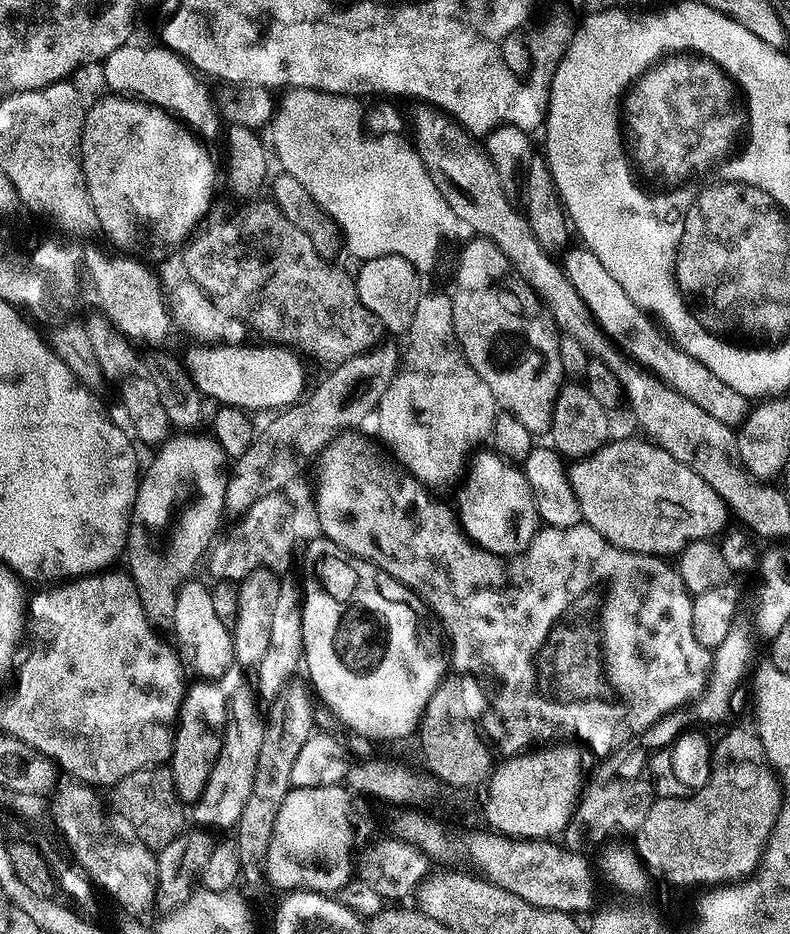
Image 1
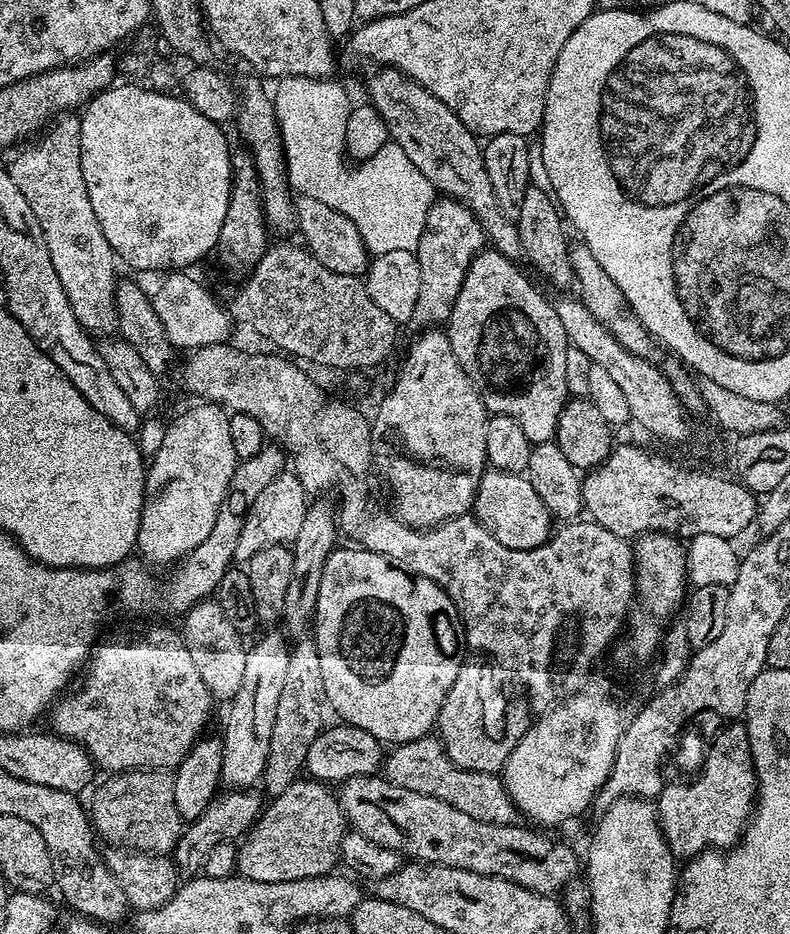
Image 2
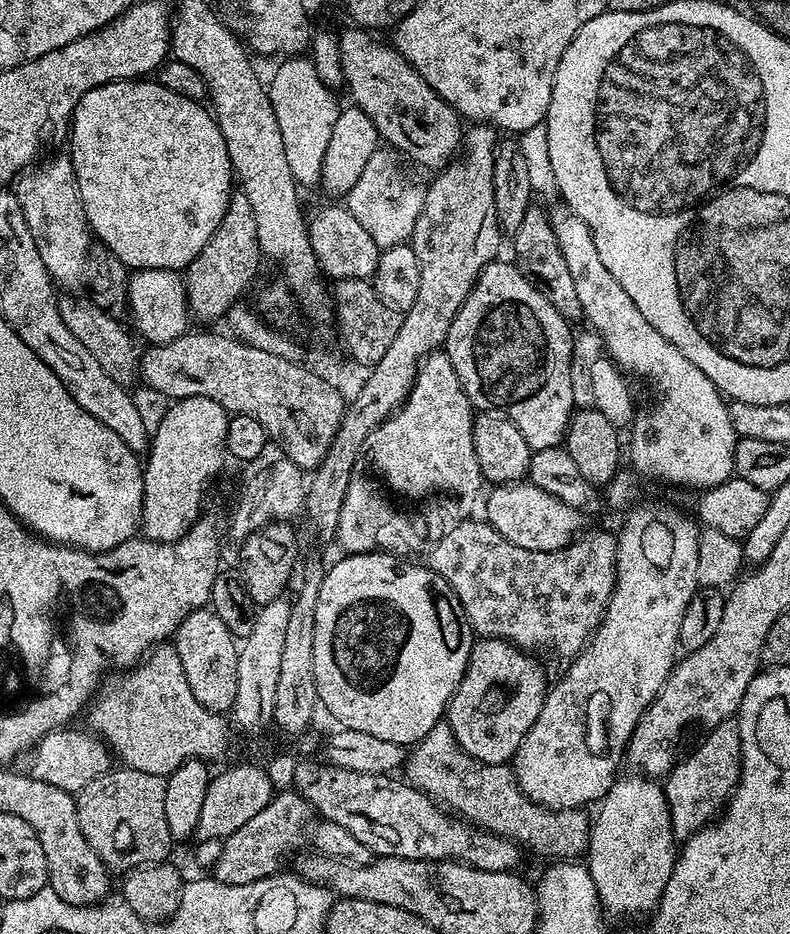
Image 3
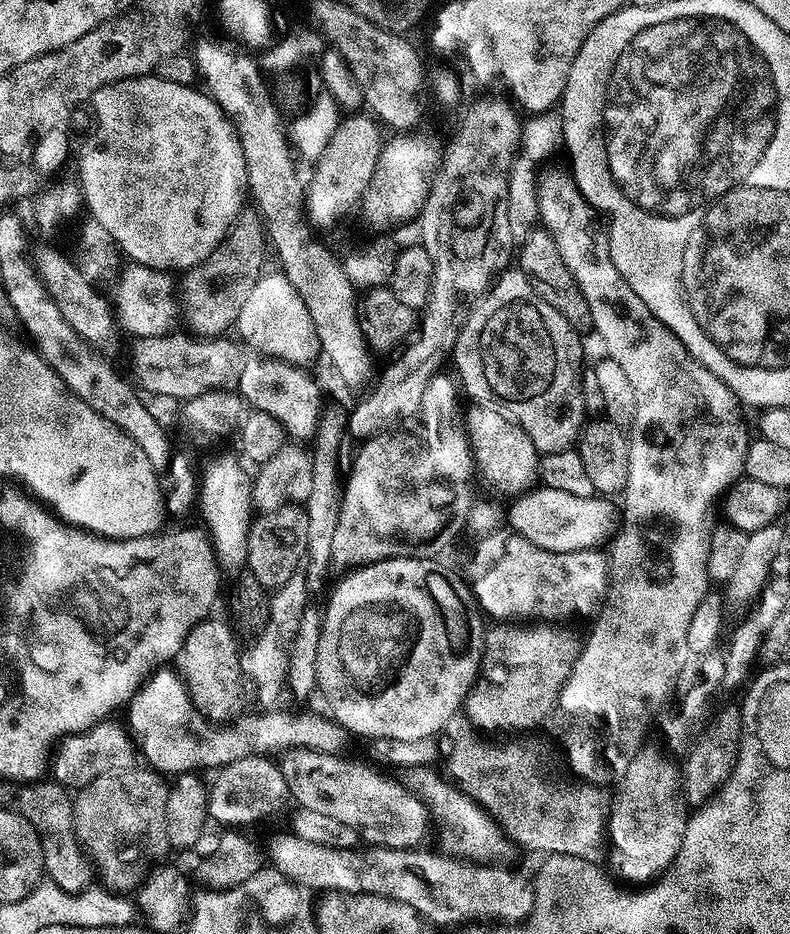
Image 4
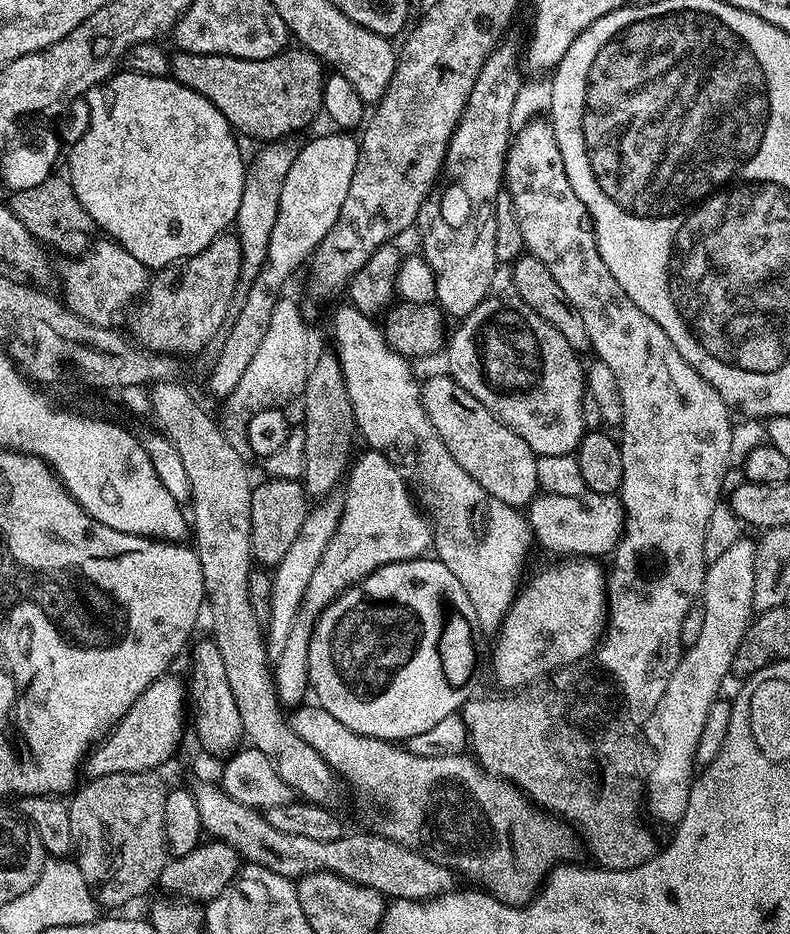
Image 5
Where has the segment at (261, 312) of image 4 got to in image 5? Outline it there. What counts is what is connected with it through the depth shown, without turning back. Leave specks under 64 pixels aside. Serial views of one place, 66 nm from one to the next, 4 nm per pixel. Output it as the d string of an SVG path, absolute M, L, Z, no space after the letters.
M281 298L274 306L270 324L254 353L249 366L242 373L242 378L233 392L223 401L224 420L222 427L224 436L242 454L248 452L248 423L258 410L275 408L283 405L288 398L303 397L310 369L308 360L308 328L304 325L304 316L300 308L292 300Z

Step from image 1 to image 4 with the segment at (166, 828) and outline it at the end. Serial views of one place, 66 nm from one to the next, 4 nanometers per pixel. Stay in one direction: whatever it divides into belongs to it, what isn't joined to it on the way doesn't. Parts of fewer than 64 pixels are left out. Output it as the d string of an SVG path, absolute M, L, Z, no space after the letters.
M137 766L128 768L125 772L102 774L94 778L94 782L90 782L85 788L79 789L72 801L74 830L78 842L90 857L95 875L98 878L100 875L99 883L108 891L117 894L135 893L144 883L144 877L163 861L160 859L164 855L169 855L170 852L166 838L166 794L169 785L161 773L143 767Z

